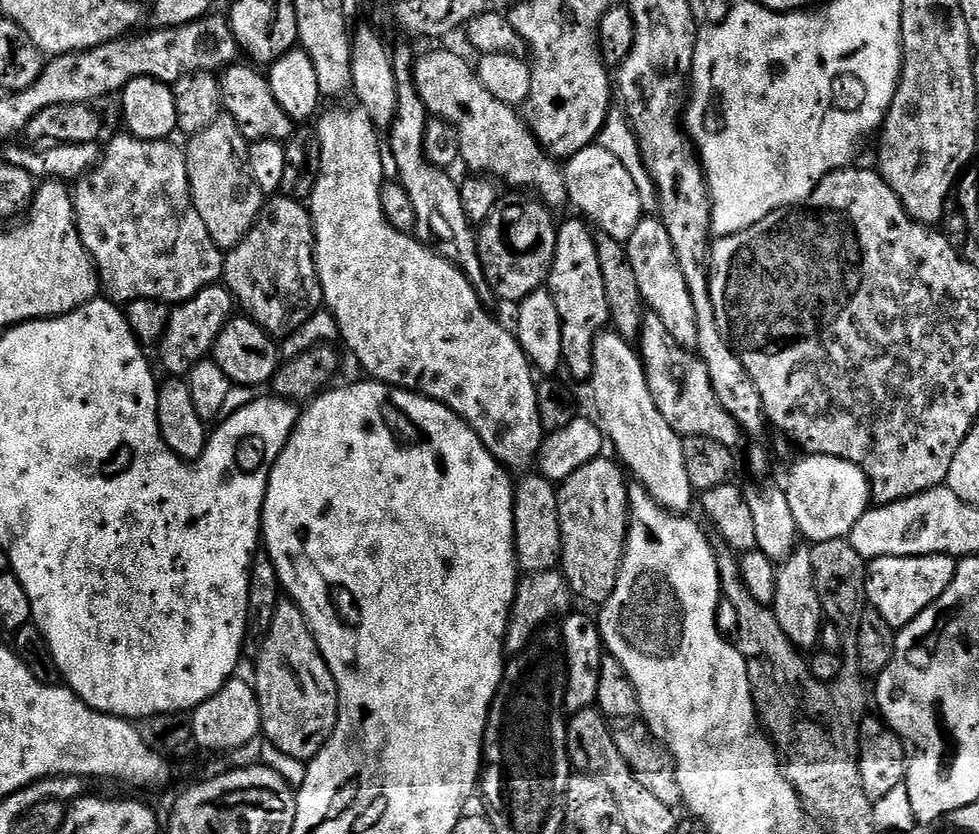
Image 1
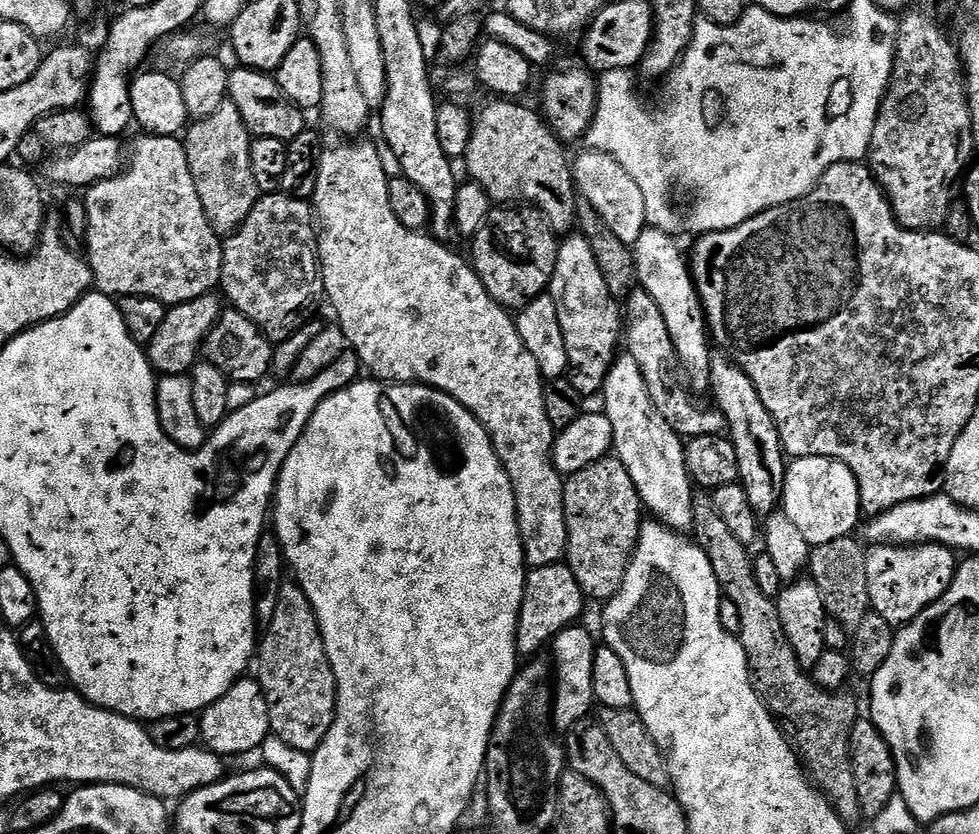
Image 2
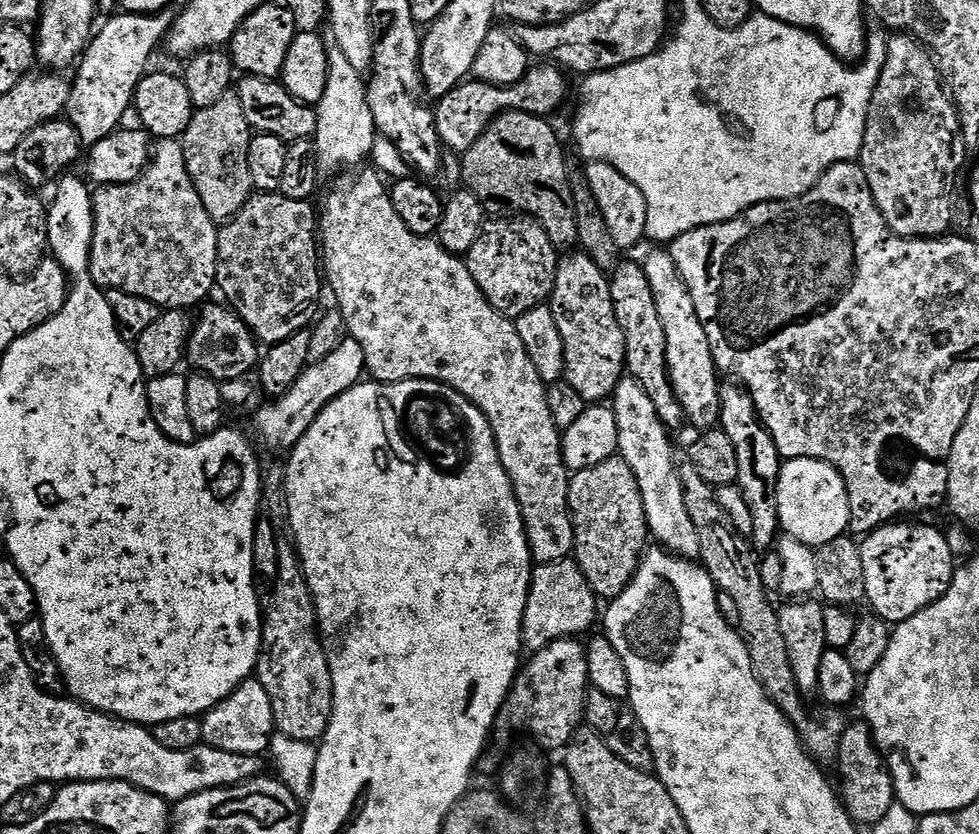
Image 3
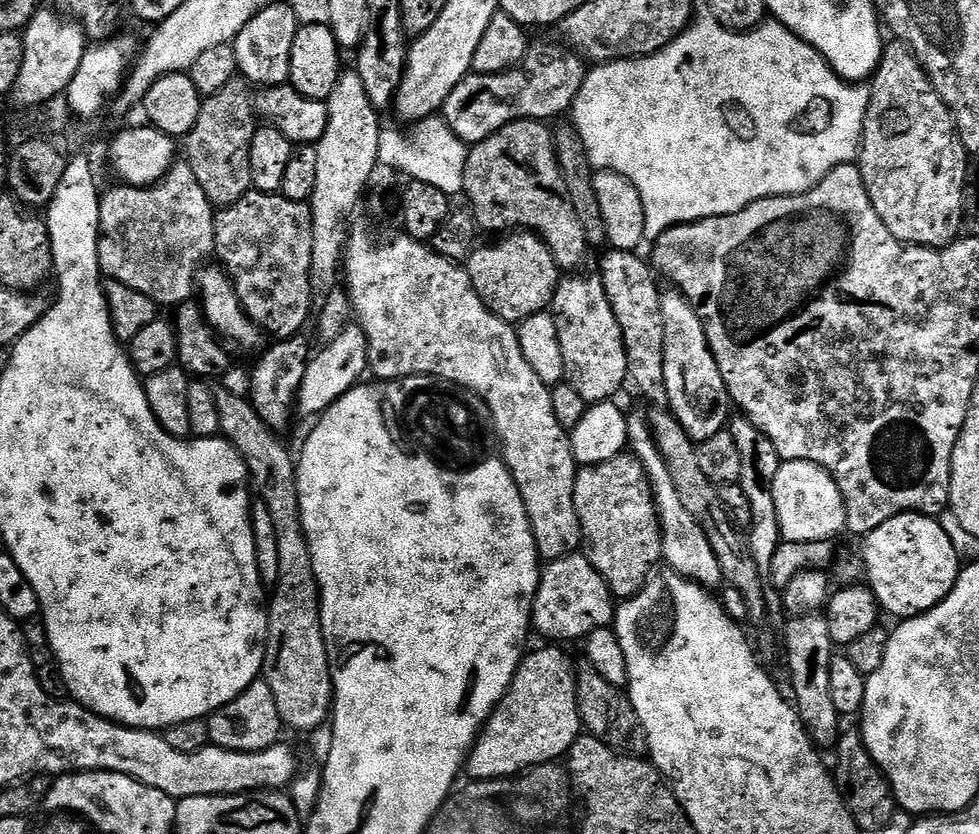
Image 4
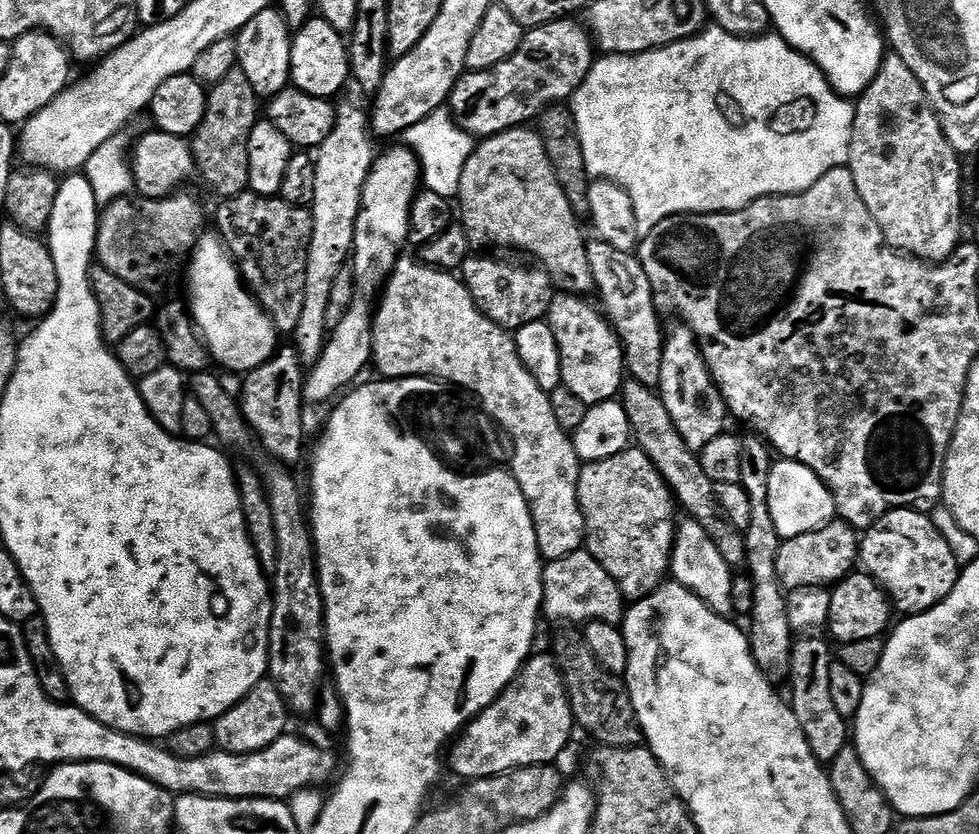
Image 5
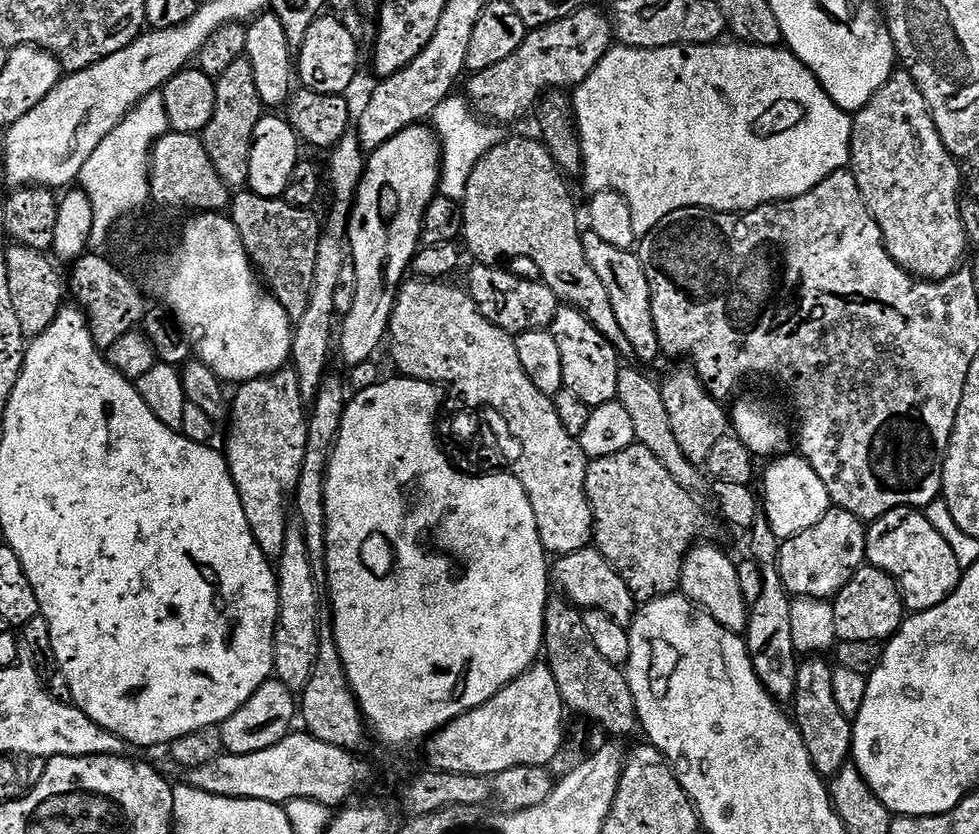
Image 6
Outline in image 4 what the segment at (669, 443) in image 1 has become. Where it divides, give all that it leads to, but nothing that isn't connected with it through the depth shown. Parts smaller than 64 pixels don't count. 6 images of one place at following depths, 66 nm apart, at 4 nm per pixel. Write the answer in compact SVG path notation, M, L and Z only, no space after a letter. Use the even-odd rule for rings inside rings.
M643 415L628 416L628 443L631 455L636 456L638 462L642 462L652 487L652 501L656 504L656 513L660 516L663 563L679 576L684 576L706 589L716 590L716 587L719 589L724 584L724 575L718 566L718 558L714 558L714 550L710 550L710 542L707 541L702 526L698 526L698 522L690 518L686 506L682 506L678 490L674 490L674 478L670 478L670 470L666 470L666 462L654 442L654 434Z

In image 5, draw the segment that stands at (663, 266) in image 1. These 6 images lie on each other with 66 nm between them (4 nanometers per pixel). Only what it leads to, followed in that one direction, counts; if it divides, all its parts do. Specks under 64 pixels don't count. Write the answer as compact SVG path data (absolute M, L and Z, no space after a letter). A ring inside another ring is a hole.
M679 326L667 333L662 354L662 374L658 389L662 402L666 402L666 411L678 426L678 434L690 446L690 450L699 454L709 446L714 438L726 432L730 413L720 393L720 387L710 374L704 361L704 353L700 350L700 342L686 326Z

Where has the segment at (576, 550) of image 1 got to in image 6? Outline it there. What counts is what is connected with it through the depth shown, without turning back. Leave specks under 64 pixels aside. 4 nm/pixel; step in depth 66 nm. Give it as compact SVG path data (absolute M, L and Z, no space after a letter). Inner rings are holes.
M638 443L630 445L626 450L618 450L618 454L610 454L606 458L591 461L586 474L586 494L592 507L594 547L604 555L606 562L610 562L610 566L614 566L614 570L618 570L618 574L626 582L626 586L630 586L633 598L637 602L647 602L656 600L659 596L673 595L680 588L684 559L687 558L688 551L697 543L698 537L696 535L699 534L700 527L704 524L704 512L700 509L699 502L692 497L695 495L689 489L683 488L678 482L674 482L674 474L670 474L670 470L666 470L666 466L662 466L662 462L658 462L658 458L654 458L654 454L650 454L650 450L646 450L646 446Z

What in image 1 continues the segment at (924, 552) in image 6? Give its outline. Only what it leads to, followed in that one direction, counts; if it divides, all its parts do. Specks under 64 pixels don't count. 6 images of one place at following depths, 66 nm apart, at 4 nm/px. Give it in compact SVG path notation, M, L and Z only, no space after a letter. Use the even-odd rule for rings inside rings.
M879 556L867 565L867 603L882 614L892 629L905 628L948 589L956 565L951 556Z

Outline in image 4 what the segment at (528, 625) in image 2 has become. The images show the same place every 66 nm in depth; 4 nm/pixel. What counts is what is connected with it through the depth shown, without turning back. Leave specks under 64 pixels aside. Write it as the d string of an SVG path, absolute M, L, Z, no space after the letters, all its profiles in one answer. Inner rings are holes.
M573 554L566 558L549 560L543 565L532 607L532 628L540 631L548 642L580 642L594 630L613 627L617 607L610 586L602 578L602 574L594 570L588 557Z

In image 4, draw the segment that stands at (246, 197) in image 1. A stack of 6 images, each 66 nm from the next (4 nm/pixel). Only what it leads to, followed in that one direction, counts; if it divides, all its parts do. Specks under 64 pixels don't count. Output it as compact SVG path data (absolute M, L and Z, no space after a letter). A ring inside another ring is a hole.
M237 78L226 82L218 94L203 97L198 122L194 122L194 130L190 130L182 144L183 155L198 178L198 186L206 190L206 198L217 209L228 208L238 202L238 198L253 191L250 142L254 142L258 127L258 117L252 105L253 95L248 81Z

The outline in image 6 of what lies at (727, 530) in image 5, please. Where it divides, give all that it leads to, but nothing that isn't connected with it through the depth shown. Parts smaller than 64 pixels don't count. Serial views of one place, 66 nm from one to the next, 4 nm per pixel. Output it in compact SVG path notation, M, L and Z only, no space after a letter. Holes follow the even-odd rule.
M621 367L618 374L618 394L616 399L622 406L626 406L626 414L634 422L634 434L636 443L646 446L670 474L674 474L674 482L678 482L683 488L696 490L696 487L706 479L705 473L686 454L682 452L682 446L678 446L678 437L674 435L674 426L670 426L670 414L666 411L666 402L662 402L660 393L661 385L650 380L646 373L639 367ZM637 368L637 369L636 369ZM701 472L701 473L700 473Z

